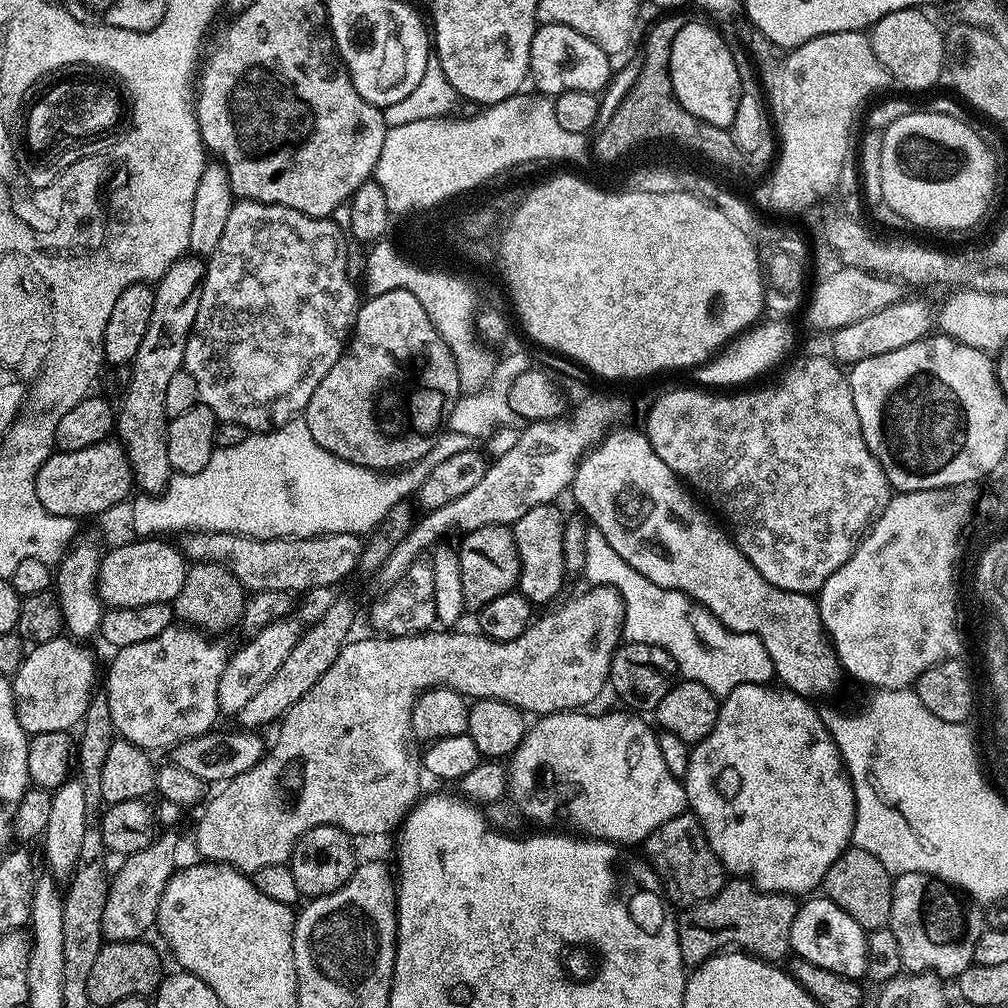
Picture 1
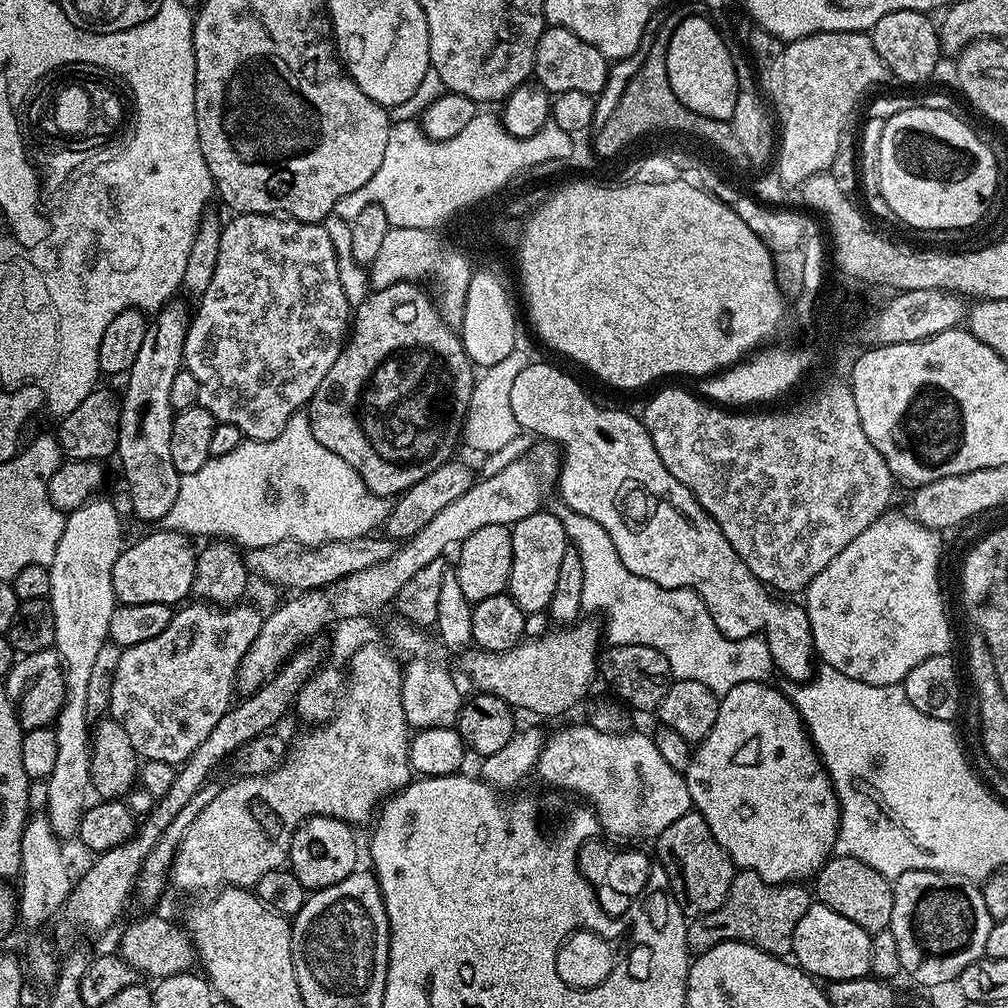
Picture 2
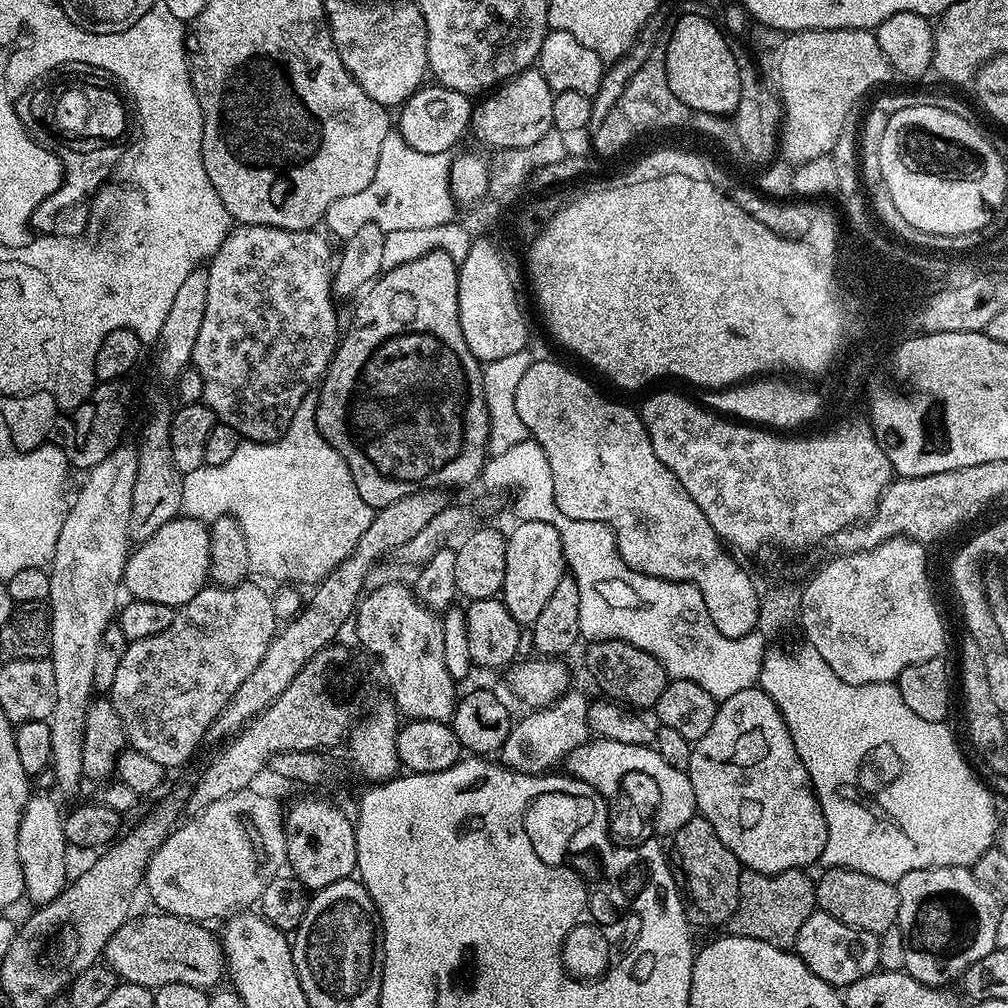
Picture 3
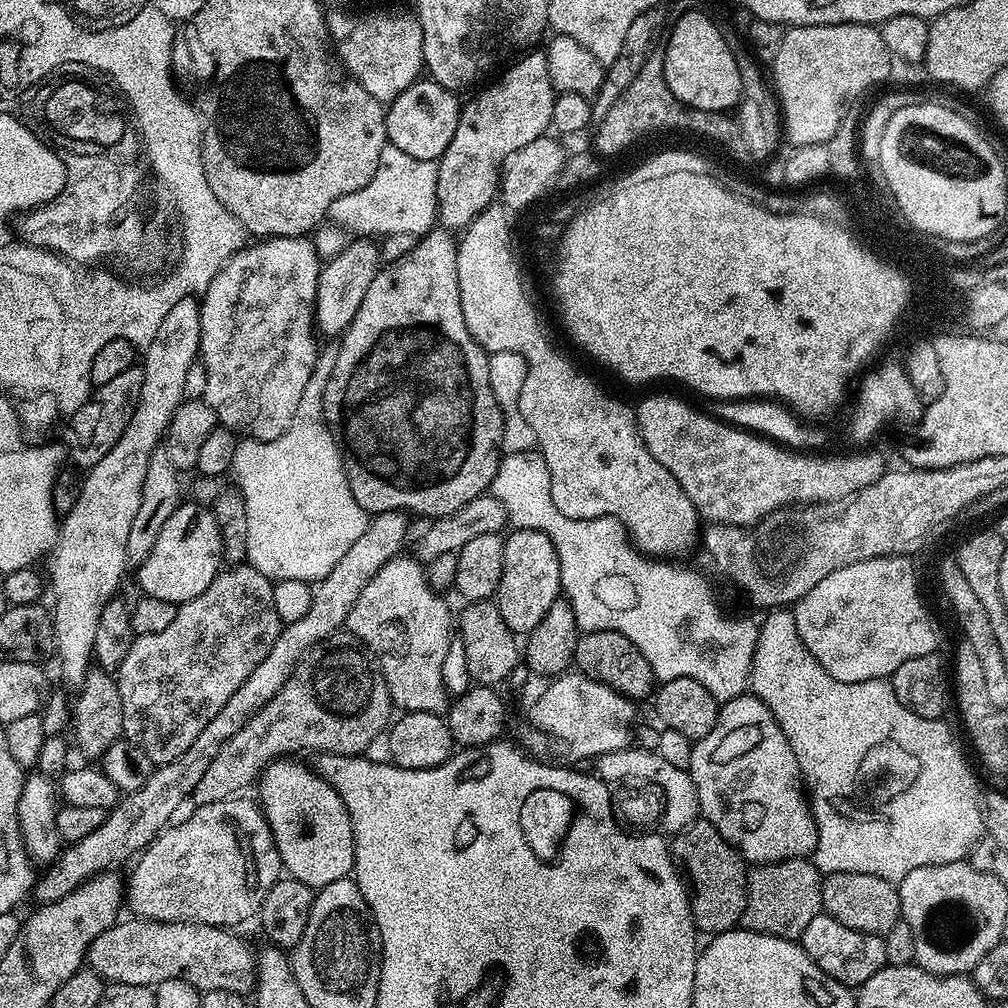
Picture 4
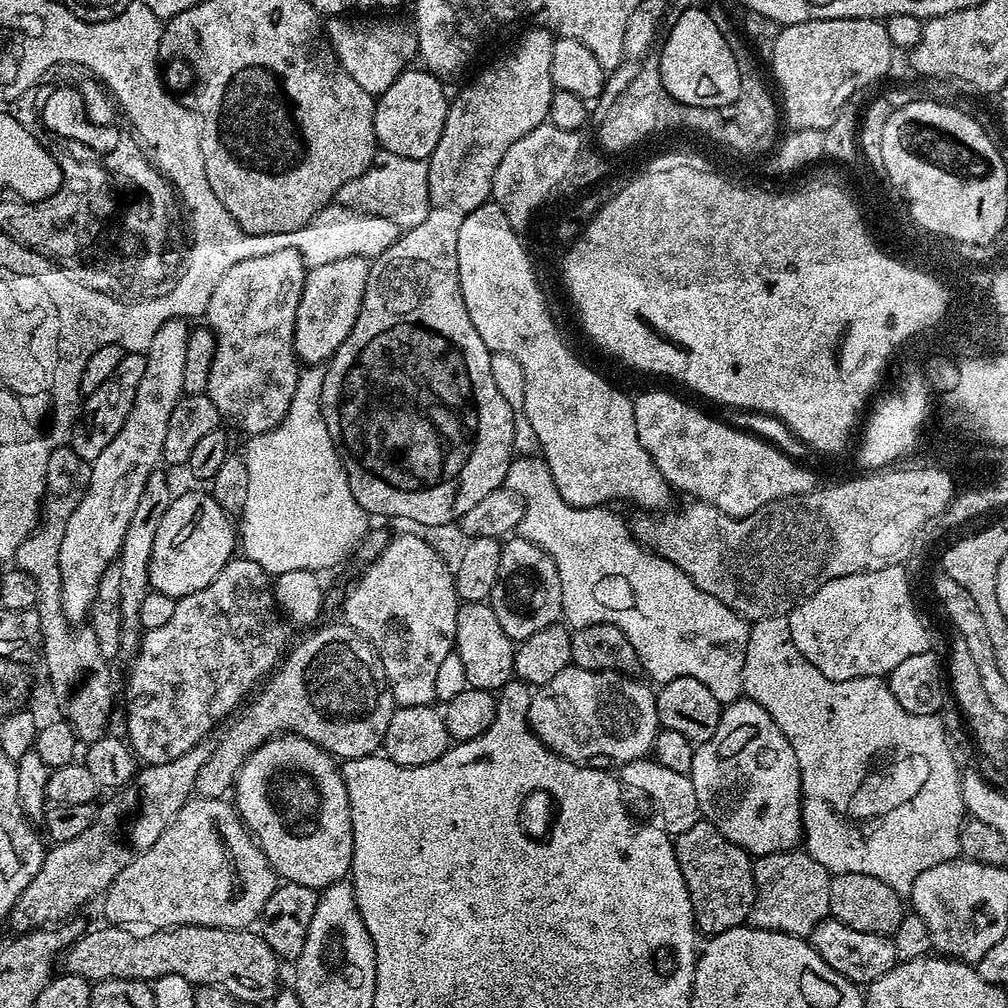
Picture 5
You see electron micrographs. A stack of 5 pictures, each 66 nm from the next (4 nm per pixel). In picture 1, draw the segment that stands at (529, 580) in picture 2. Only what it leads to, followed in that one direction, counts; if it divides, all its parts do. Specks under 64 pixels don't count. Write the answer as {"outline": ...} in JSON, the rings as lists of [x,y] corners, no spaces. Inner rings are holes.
{"outline":[[[555,503],[539,504],[534,506],[534,510],[526,510],[526,514],[522,514],[522,518],[518,518],[515,524],[511,525],[520,555],[518,591],[534,606],[548,603],[551,605],[551,600],[559,594],[560,587],[566,583],[562,562],[562,534],[566,516],[556,507]]]}

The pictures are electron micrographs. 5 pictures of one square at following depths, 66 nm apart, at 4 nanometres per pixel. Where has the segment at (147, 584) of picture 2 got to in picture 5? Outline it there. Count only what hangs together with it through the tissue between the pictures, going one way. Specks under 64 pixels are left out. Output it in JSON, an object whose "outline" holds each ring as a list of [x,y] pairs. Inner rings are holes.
{"outline":[[[204,491],[177,495],[154,537],[154,554],[150,554],[151,591],[179,598],[210,586],[233,559],[235,548],[237,551],[237,525],[211,494]]]}

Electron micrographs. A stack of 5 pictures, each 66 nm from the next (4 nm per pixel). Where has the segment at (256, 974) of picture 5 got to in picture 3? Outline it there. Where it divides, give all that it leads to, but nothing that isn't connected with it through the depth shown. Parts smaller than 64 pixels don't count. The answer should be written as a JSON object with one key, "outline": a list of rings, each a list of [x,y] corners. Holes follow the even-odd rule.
{"outline":[[[152,910],[149,916],[130,918],[113,934],[110,942],[104,947],[103,963],[107,964],[117,977],[125,984],[137,984],[153,990],[171,984],[185,984],[198,986],[205,990],[212,990],[216,984],[226,976],[226,965],[221,941],[211,932],[211,927],[195,920],[187,920],[181,916],[172,916],[168,912]]]}

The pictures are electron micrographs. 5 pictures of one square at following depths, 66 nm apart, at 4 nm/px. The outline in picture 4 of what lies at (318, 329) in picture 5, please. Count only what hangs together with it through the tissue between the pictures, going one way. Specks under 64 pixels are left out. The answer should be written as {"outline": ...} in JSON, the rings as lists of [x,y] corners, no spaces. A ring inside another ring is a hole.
{"outline":[[[356,238],[352,241],[345,243],[344,249],[321,267],[318,278],[314,324],[321,333],[324,331],[333,338],[339,337],[354,314],[358,314],[358,306],[362,306],[362,298],[366,298],[370,282],[374,282],[382,267],[382,252],[375,239]]]}

